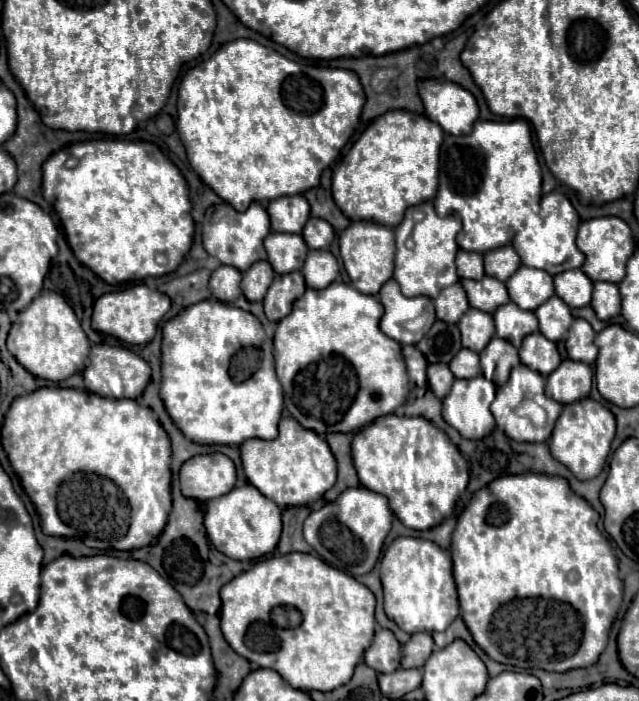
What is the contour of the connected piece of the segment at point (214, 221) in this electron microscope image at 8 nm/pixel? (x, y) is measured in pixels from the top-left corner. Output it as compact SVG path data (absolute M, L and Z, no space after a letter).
M253 202L245 212L233 210L229 204L211 206L205 210L203 218L203 246L205 250L215 256L221 264L235 266L237 270L245 272L253 262L265 260L263 240L269 234L269 214L258 202Z

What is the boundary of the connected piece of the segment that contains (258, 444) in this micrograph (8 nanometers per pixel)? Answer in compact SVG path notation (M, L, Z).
M281 418L279 436L275 440L251 438L240 446L242 467L249 484L257 486L265 498L279 506L307 506L323 498L337 480L337 462L327 442L299 426L293 418Z

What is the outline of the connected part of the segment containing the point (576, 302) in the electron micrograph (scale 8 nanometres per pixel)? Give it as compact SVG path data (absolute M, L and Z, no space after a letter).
M567 270L553 278L555 294L571 308L583 308L591 302L593 282L583 270Z

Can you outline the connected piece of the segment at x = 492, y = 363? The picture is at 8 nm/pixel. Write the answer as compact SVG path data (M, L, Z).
M497 336L491 338L489 346L481 352L483 376L489 378L495 386L503 386L509 380L513 366L517 364L519 364L519 356L515 346Z

